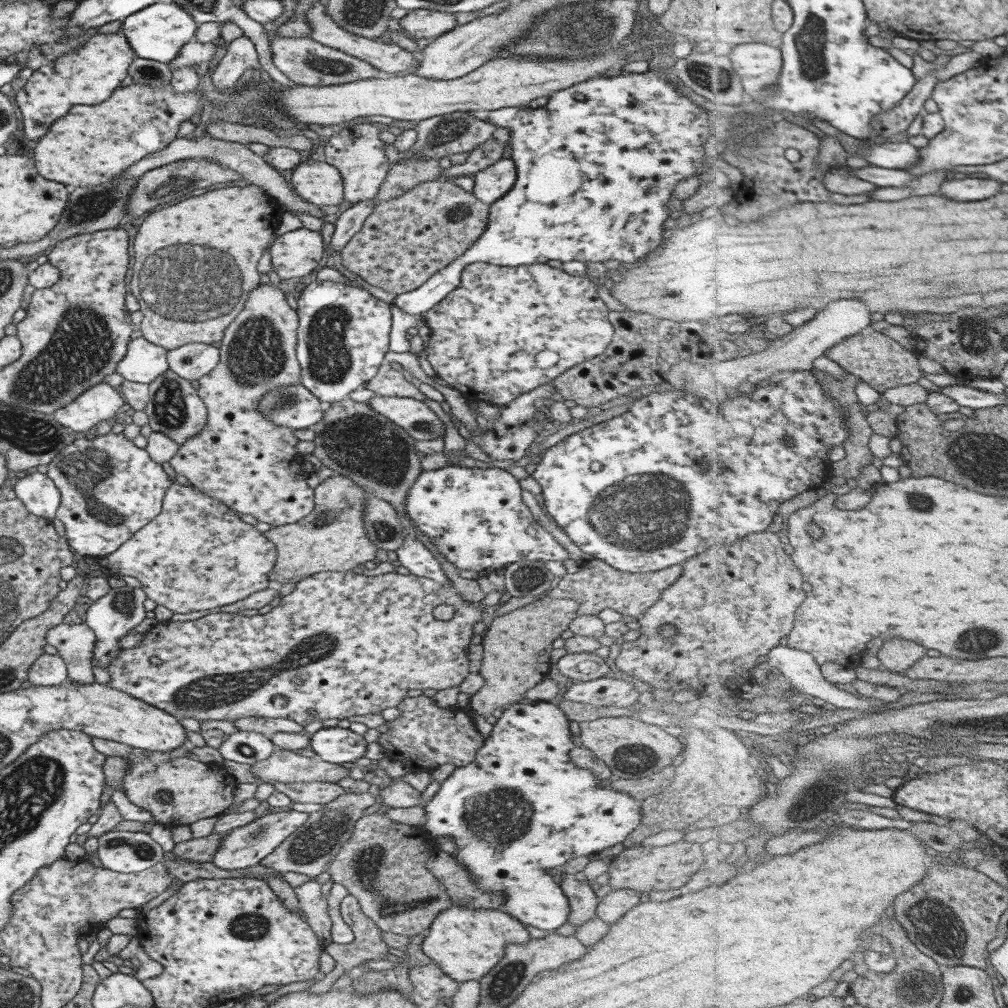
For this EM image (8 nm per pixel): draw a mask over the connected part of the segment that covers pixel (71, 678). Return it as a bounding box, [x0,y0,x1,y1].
[46,623,97,685]

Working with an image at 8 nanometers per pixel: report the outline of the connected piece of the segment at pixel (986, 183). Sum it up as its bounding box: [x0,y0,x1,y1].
[941,178,1002,202]

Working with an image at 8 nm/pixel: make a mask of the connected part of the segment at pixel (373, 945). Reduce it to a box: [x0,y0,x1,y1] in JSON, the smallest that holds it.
[306,894,389,993]

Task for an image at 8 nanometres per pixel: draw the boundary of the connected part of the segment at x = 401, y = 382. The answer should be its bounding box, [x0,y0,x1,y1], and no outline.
[364,363,427,401]

